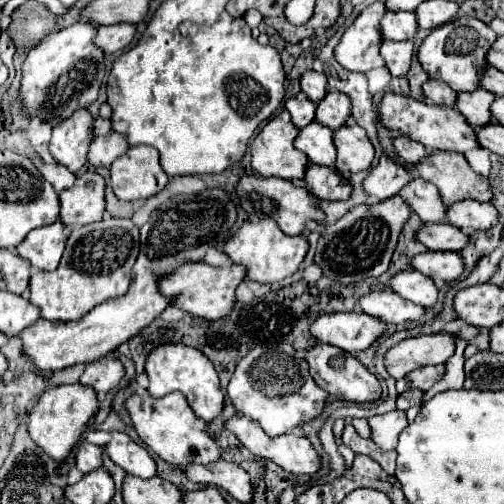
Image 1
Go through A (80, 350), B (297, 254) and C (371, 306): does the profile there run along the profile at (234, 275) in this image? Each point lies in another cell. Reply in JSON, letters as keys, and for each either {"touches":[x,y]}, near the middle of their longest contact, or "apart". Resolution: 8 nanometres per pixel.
{"A":{"touches":[171,274]},"B":{"touches":[242,266]},"C":"apart"}

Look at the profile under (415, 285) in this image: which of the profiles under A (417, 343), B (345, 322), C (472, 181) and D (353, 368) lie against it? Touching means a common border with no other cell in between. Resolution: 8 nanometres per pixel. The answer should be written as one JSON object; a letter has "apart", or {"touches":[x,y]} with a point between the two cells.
{"A":"apart","B":"apart","C":"apart","D":"apart"}

